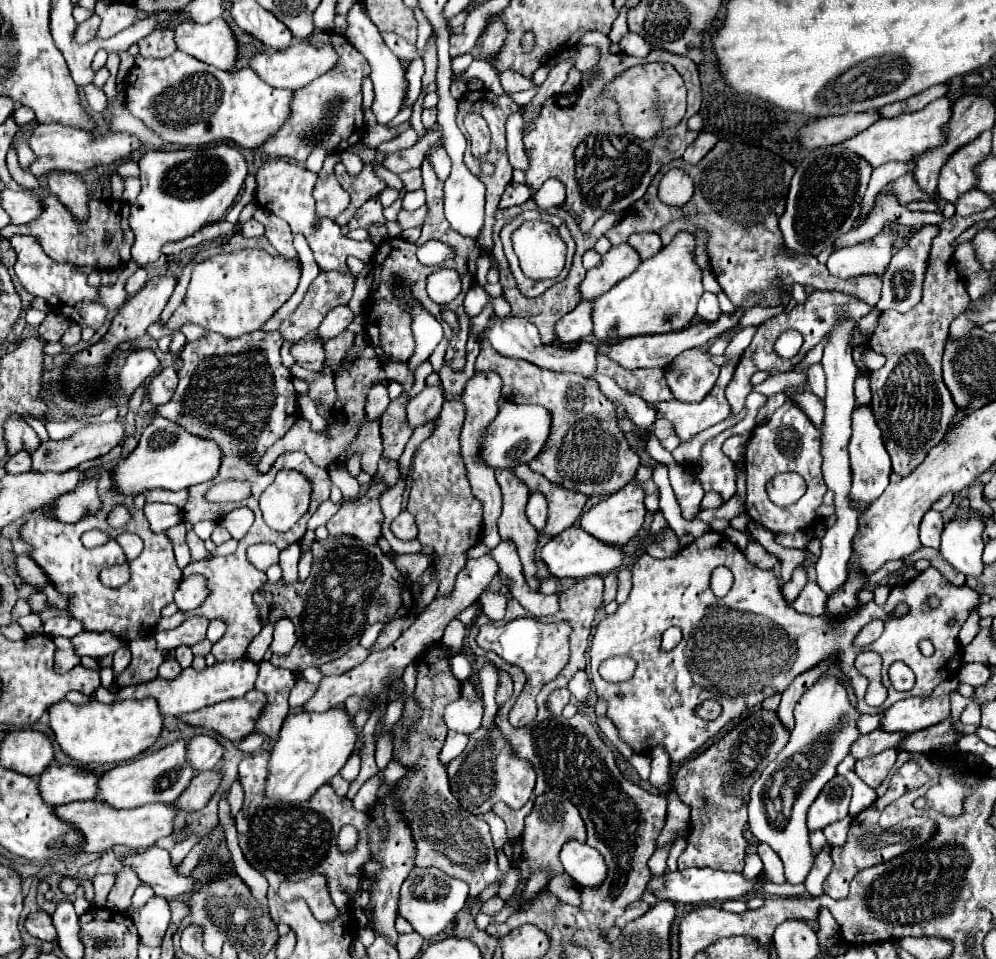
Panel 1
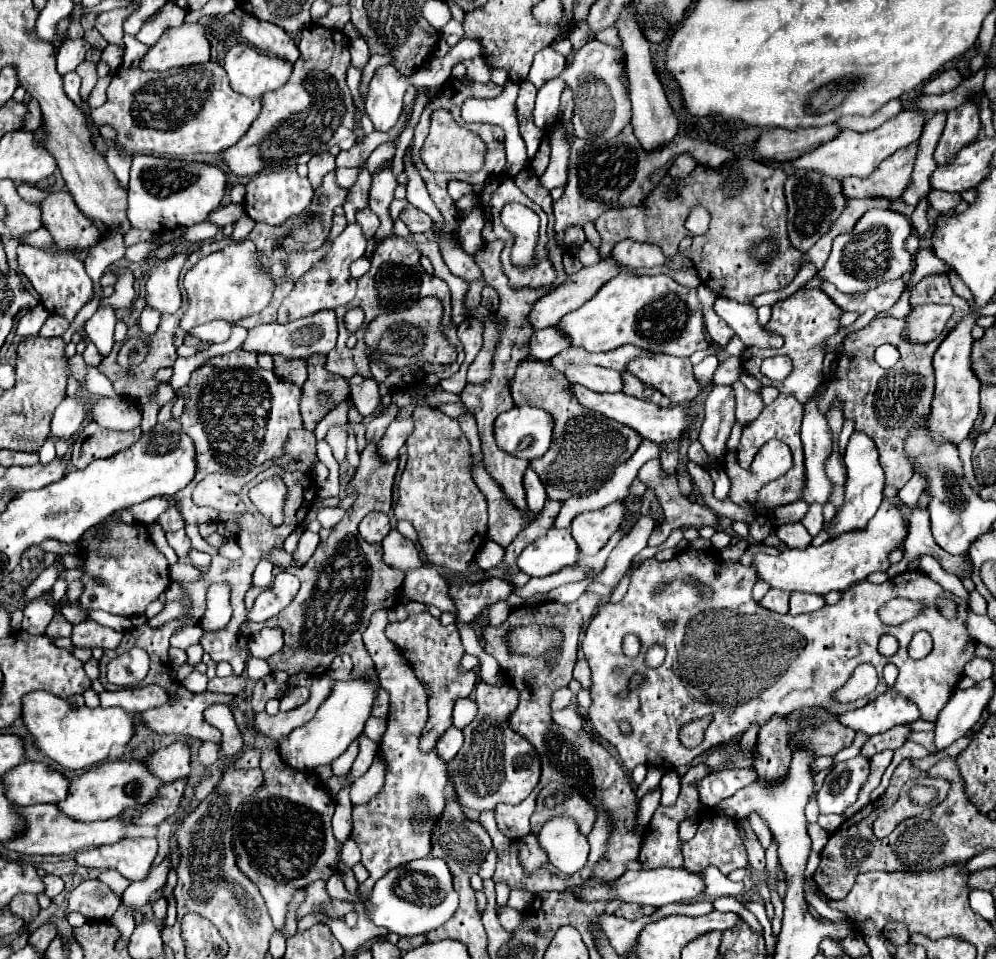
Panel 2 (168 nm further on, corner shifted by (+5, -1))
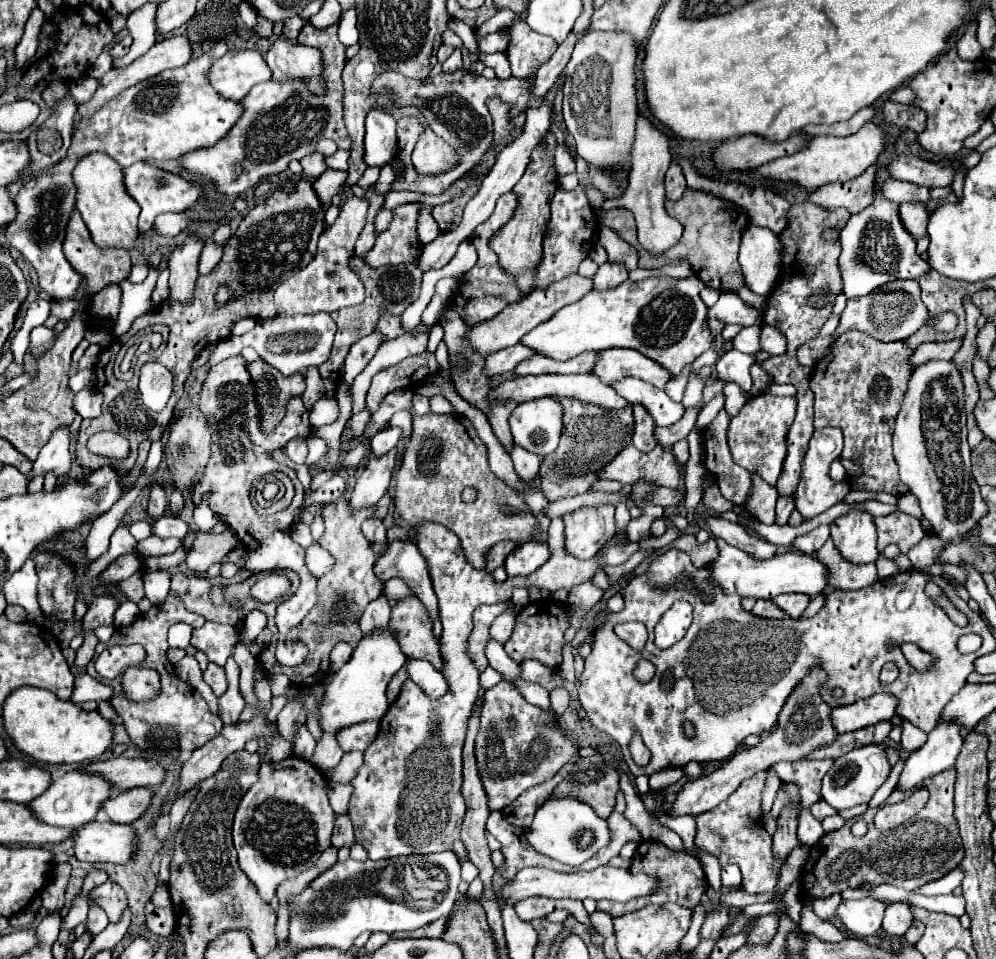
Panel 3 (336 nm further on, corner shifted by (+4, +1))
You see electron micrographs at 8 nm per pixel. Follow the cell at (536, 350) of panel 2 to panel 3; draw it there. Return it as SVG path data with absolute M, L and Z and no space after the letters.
M514 344L510 348L504 348L502 352L494 352L494 356L486 358L486 368L484 372L488 376L500 376L504 372L514 370L522 360L528 360L530 356L534 356L536 352L530 352L530 348L526 348L524 344Z

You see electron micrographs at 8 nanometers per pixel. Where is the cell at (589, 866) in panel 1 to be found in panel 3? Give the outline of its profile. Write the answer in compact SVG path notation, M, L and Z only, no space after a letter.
M560 798L560 800L546 800L538 812L536 818L526 830L528 842L542 854L568 864L568 866L580 866L586 860L590 860L600 848L604 848L610 842L610 832L606 826L606 820L598 818L594 810L574 798Z

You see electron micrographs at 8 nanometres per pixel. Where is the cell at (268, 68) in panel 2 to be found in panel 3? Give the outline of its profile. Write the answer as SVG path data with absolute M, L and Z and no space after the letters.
M228 50L208 72L210 84L226 98L240 102L254 84L272 78L272 72L258 50Z

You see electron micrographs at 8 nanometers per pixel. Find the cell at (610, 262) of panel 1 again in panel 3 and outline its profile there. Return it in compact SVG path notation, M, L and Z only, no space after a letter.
M574 274L574 276L566 276L566 280L558 280L554 284L550 284L550 288L542 288L542 290L534 290L530 296L526 296L524 300L520 300L518 304L508 304L498 316L494 316L492 320L486 320L486 322L480 322L476 324L470 332L468 332L468 338L472 342L472 346L482 354L482 356L488 356L488 354L494 354L502 348L508 348L508 346L514 346L522 340L522 336L530 330L534 330L538 324L550 320L560 308L572 304L572 302L578 302L584 294L588 294L592 290L592 280L590 278L584 278L580 274Z

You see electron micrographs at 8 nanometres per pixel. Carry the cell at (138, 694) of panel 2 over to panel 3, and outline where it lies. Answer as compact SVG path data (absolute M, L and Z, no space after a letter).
M82 674L76 678L74 682L74 694L72 694L72 702L80 704L80 702L86 702L86 700L110 700L110 696L114 696L114 690L108 686L108 684L102 684L98 680L94 680L92 676L88 674Z

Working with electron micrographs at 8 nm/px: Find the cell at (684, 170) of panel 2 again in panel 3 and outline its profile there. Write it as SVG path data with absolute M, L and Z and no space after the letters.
M672 164L666 172L666 198L678 200L686 190L686 180L682 174L682 168L678 164Z

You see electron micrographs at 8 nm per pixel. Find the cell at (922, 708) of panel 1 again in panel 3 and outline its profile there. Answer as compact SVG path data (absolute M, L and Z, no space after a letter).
M882 692L866 700L858 700L858 704L838 706L832 710L830 718L834 728L840 734L846 734L858 728L868 728L870 724L878 724L882 720L892 720L896 708L898 708L898 698Z

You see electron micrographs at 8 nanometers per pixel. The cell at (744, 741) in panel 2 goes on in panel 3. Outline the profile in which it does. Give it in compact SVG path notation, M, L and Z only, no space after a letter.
M644 840L636 848L636 854L638 856L632 858L630 872L644 872L656 876L660 880L658 892L648 896L648 898L638 898L638 900L623 904L622 902L606 902L606 900L602 900L602 902L598 902L598 910L604 910L612 918L618 918L618 916L624 916L628 912L640 910L646 904L654 904L654 902L656 902L656 905L674 902L686 908L694 908L700 902L702 894L704 894L704 888L706 888L706 874L704 874L702 866L696 858L688 856L686 852L672 852L670 848L666 848L658 840Z

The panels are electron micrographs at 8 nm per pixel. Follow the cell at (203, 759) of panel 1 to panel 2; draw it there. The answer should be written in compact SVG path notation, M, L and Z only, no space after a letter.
M175 742L167 748L161 748L153 752L147 760L145 766L153 776L157 776L161 782L175 782L181 778L189 776L191 770L191 760L189 760L191 748L183 742Z

